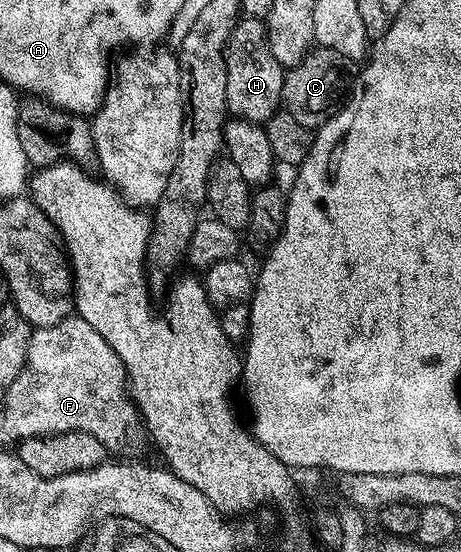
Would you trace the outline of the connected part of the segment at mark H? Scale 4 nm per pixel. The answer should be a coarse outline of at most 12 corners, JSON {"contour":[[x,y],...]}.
{"contour":[[239,19],[226,50],[227,110],[265,125],[283,107],[284,69],[266,25]]}

